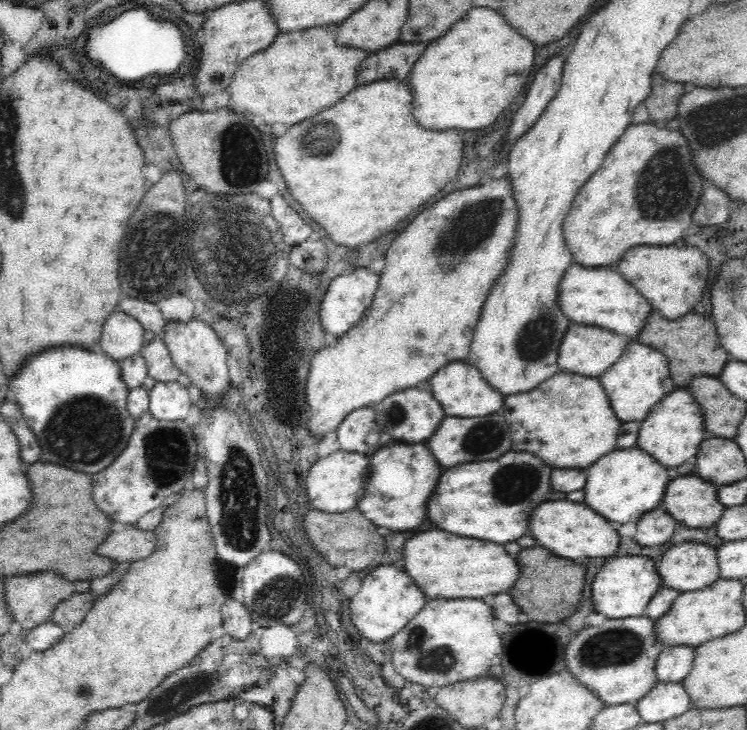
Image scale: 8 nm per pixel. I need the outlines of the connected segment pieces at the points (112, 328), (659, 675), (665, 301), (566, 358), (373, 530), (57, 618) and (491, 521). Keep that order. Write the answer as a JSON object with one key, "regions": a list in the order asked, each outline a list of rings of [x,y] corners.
{"regions":[[[[118,308],[112,312],[104,326],[98,343],[99,350],[114,361],[131,358],[146,344],[143,326],[134,317]]],[[[665,646],[656,658],[656,679],[664,683],[681,683],[694,664],[694,647]]],[[[636,246],[630,248],[622,260],[618,260],[614,266],[622,274],[624,279],[638,288],[646,300],[650,300],[654,310],[662,310],[662,316],[668,320],[682,318],[696,306],[696,298],[700,300],[702,290],[706,286],[706,272],[708,272],[708,260],[698,248],[658,248],[658,246]]],[[[571,323],[559,347],[559,371],[598,378],[620,359],[628,342],[627,338],[605,328]]],[[[310,508],[310,512],[304,516],[304,528],[312,544],[332,566],[344,565],[352,571],[360,571],[370,564],[377,565],[378,556],[384,554],[384,538],[380,536],[380,530],[359,508],[341,513],[328,513]]],[[[92,590],[83,593],[74,592],[70,598],[57,604],[50,620],[62,627],[65,633],[72,632],[76,626],[84,622],[98,596],[98,593]]],[[[528,451],[502,453],[498,460],[485,460],[454,466],[442,474],[428,502],[430,522],[458,536],[474,536],[496,544],[514,542],[525,536],[532,510],[554,496],[550,468],[544,460]]]]}

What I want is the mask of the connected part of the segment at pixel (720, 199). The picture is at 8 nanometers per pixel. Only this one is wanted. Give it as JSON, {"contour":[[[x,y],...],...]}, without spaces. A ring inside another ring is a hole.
{"contour":[[[708,184],[692,214],[692,222],[696,222],[698,226],[722,224],[728,218],[728,210],[730,210],[728,196],[722,194],[722,190]]]}

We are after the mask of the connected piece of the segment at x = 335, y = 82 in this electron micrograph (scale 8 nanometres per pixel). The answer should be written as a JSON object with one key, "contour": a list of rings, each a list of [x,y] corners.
{"contour":[[[334,24],[278,34],[266,50],[250,56],[234,74],[234,80],[227,88],[232,96],[229,108],[234,112],[258,114],[266,124],[298,124],[350,94],[358,86],[356,70],[366,56],[368,52],[336,46]]]}

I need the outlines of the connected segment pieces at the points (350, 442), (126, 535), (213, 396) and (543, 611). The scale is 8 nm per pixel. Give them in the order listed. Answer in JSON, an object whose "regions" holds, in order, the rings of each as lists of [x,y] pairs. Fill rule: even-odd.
{"regions":[[[[370,406],[350,411],[336,430],[340,448],[345,451],[354,451],[370,456],[374,451],[386,445],[390,437],[382,437],[374,446],[366,443],[366,436],[370,432],[381,432],[376,422],[376,411]]],[[[131,525],[120,532],[110,533],[96,552],[102,557],[112,558],[116,563],[145,559],[156,548],[156,533]]],[[[194,318],[190,322],[165,320],[162,338],[170,352],[173,364],[202,391],[206,400],[214,400],[217,403],[228,394],[228,388],[231,386],[228,364],[226,364],[228,352],[210,326]]],[[[532,546],[522,548],[517,555],[520,565],[520,578],[507,592],[519,607],[522,613],[526,613],[528,620],[554,624],[558,620],[566,620],[577,610],[578,602],[582,598],[584,588],[586,564],[576,564],[573,560],[554,555],[546,547]],[[562,604],[562,612],[552,614],[548,608]]]]}

